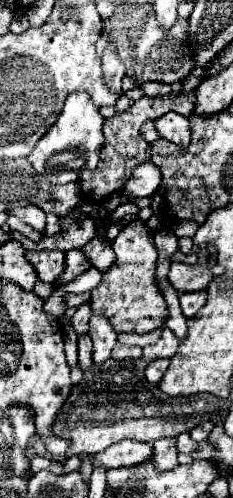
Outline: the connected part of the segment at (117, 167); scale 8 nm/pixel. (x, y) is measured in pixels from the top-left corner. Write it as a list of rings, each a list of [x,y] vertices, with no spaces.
[[[194,88],[188,94],[175,95],[164,98],[140,98],[134,102],[134,106],[126,112],[116,114],[114,118],[108,118],[104,124],[104,136],[106,136],[106,146],[100,154],[100,162],[96,166],[96,170],[84,172],[78,176],[78,186],[82,190],[82,200],[94,200],[94,202],[104,202],[108,200],[114,192],[120,192],[126,188],[126,182],[130,180],[132,170],[140,164],[146,162],[150,158],[150,142],[144,140],[144,136],[140,134],[140,128],[144,122],[148,120],[158,120],[162,114],[168,114],[170,110],[189,117],[193,112],[196,103],[196,90]]]

